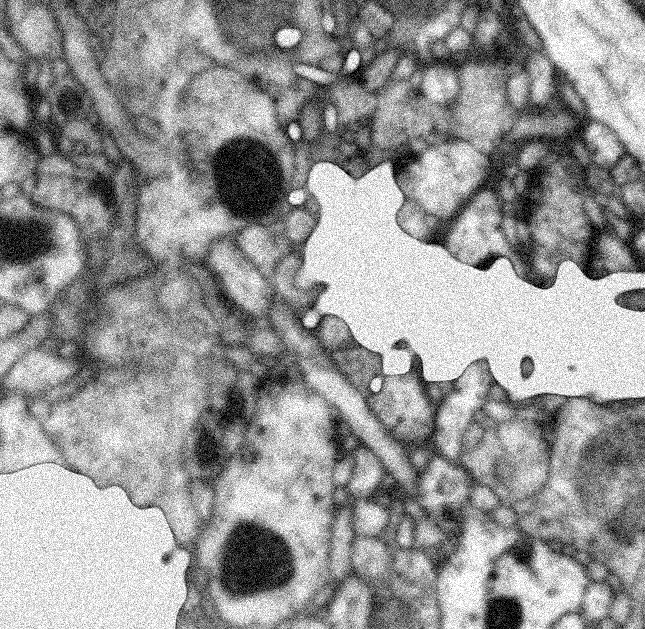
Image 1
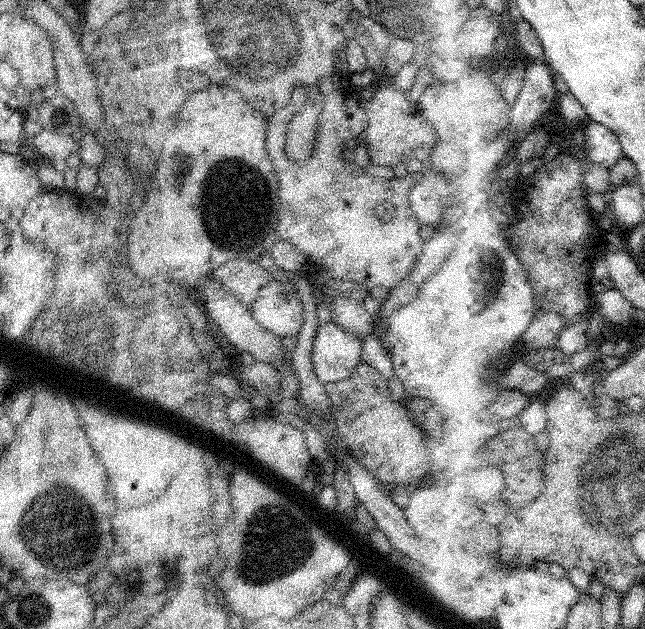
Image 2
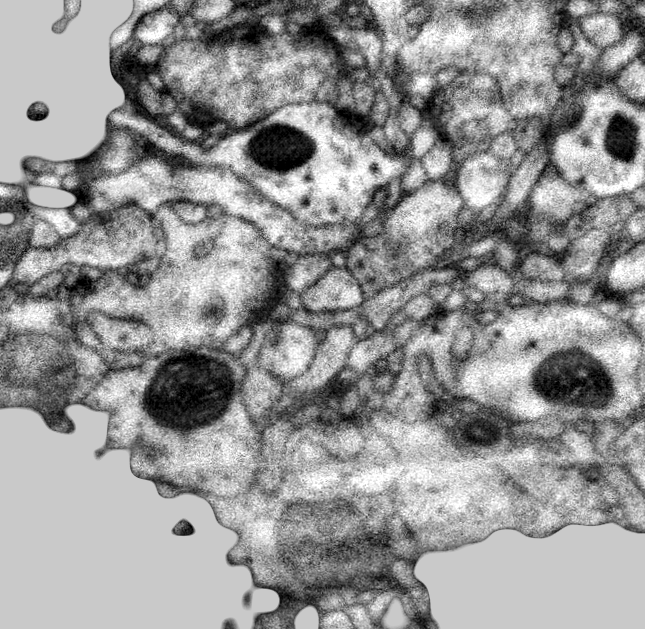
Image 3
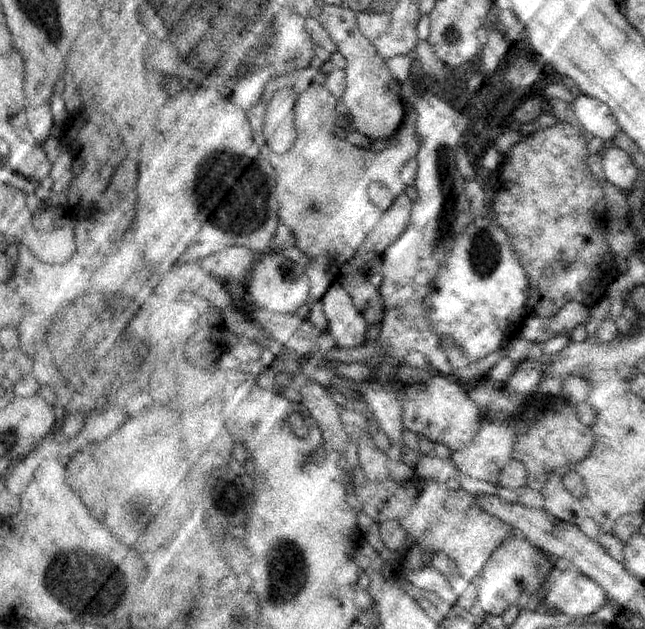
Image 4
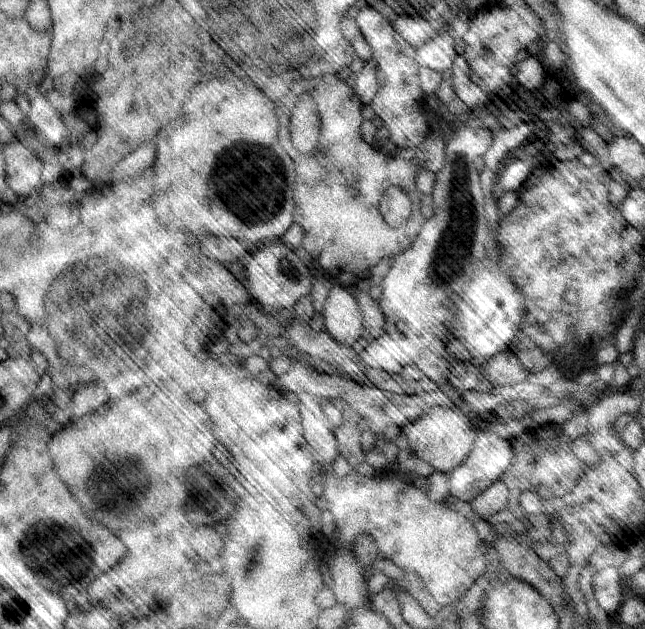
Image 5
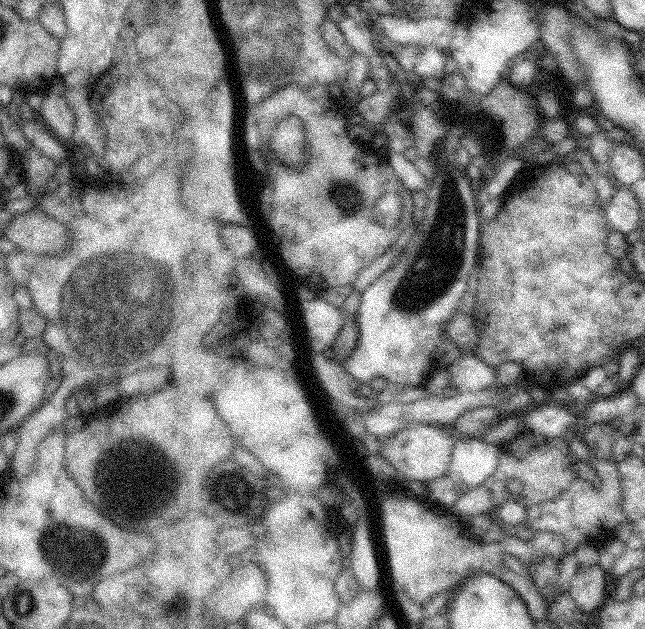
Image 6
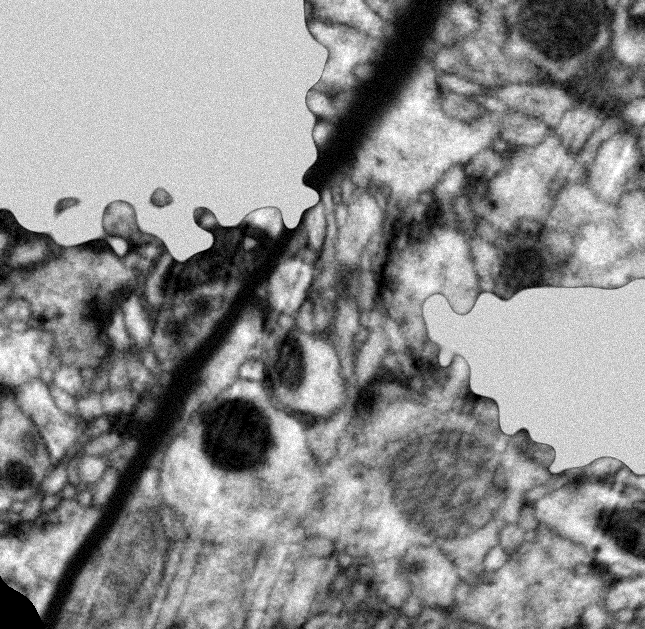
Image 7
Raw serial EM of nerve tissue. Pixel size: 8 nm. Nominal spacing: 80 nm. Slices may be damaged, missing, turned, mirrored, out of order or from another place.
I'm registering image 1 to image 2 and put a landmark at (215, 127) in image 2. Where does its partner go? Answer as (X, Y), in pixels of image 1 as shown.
(222, 107)

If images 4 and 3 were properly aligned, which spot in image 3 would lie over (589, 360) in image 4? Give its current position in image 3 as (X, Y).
(398, 55)

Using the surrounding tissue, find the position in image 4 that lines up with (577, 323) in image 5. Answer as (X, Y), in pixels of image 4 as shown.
(576, 290)

